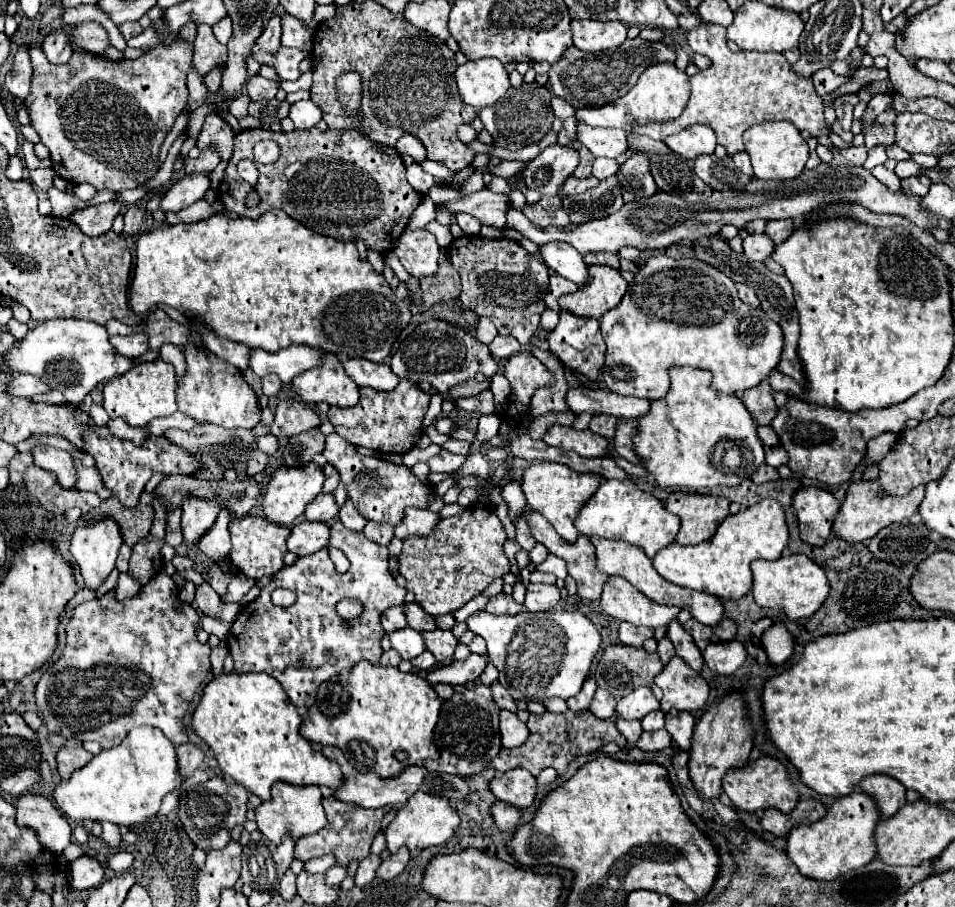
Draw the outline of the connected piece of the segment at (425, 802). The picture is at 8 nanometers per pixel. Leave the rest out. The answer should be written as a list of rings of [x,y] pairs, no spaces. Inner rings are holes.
[[[417,791],[413,797],[407,799],[407,803],[397,811],[397,817],[385,829],[387,849],[391,853],[397,853],[397,849],[403,845],[409,849],[425,849],[431,845],[443,845],[445,841],[453,837],[457,827],[459,827],[459,815],[457,815],[457,809],[451,807],[451,801],[447,797]]]

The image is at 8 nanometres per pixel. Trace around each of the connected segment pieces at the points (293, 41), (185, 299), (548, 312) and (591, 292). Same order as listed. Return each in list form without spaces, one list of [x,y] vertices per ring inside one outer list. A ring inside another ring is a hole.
[[[283,13],[283,35],[281,35],[281,45],[285,47],[295,47],[295,49],[309,49],[311,45],[311,31],[297,19],[291,17],[289,13]]]
[[[267,211],[257,219],[229,219],[225,215],[213,215],[209,219],[203,219],[199,223],[179,223],[179,225],[161,225],[159,229],[153,229],[151,233],[145,233],[137,241],[137,261],[135,261],[135,275],[131,281],[131,293],[129,293],[129,303],[135,313],[147,313],[153,309],[157,303],[167,303],[181,311],[187,317],[199,317],[199,321],[205,321],[209,329],[213,329],[219,337],[227,337],[237,343],[245,345],[255,345],[259,349],[267,349],[271,353],[289,347],[291,343],[295,345],[309,345],[313,349],[325,349],[331,353],[337,353],[339,357],[363,357],[367,361],[381,363],[389,353],[401,331],[409,325],[411,321],[411,303],[413,303],[413,291],[405,299],[397,299],[395,291],[387,285],[385,277],[377,273],[369,261],[363,261],[357,245],[353,241],[339,241],[333,237],[317,235],[315,231],[307,229],[299,221],[291,219],[283,211]]]
[[[547,307],[547,309],[543,311],[543,315],[541,315],[541,327],[543,327],[545,331],[551,331],[551,329],[555,329],[557,321],[559,321],[559,311],[553,311],[553,309]]]
[[[591,265],[589,267],[589,279],[585,285],[581,285],[575,293],[567,295],[567,297],[561,297],[559,299],[559,307],[563,311],[569,311],[577,317],[589,317],[589,319],[601,319],[607,311],[615,309],[619,305],[619,301],[623,299],[625,291],[627,291],[627,281],[619,275],[617,269],[613,267],[597,267],[597,265]]]

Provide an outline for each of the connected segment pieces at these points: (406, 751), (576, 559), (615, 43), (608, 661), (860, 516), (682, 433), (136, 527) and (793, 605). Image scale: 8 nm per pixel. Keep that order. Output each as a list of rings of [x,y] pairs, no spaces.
[[[359,661],[319,685],[315,703],[307,711],[299,733],[307,741],[339,747],[361,773],[375,771],[381,777],[393,777],[417,761],[439,759],[433,745],[439,709],[441,699],[417,673],[401,673],[397,667]]]
[[[525,511],[523,517],[525,517],[525,521],[527,521],[527,525],[529,525],[531,535],[535,537],[535,541],[543,543],[543,545],[549,549],[549,553],[561,557],[561,559],[567,563],[567,571],[569,571],[569,575],[577,581],[577,587],[579,587],[579,593],[577,593],[577,595],[579,595],[581,599],[591,599],[591,601],[599,599],[599,593],[601,593],[601,589],[603,589],[603,581],[607,581],[607,575],[605,575],[605,573],[599,573],[597,567],[595,567],[595,547],[593,547],[593,543],[589,541],[589,537],[579,535],[579,539],[577,539],[575,543],[567,543],[567,541],[563,541],[563,539],[555,533],[555,529],[547,523],[547,519],[541,517],[541,513],[537,513],[537,511]]]
[[[571,21],[573,43],[581,51],[601,51],[619,47],[627,39],[627,27],[619,21]]]
[[[609,645],[603,651],[601,661],[597,663],[595,679],[597,679],[597,685],[601,689],[607,689],[615,699],[621,699],[621,697],[629,695],[633,689],[637,689],[641,685],[651,687],[653,693],[657,697],[661,697],[661,689],[653,683],[655,675],[659,675],[661,669],[663,669],[663,663],[661,663],[659,655],[657,653],[649,653],[645,647],[637,649],[637,647],[627,647],[627,645]]]
[[[863,479],[863,481],[851,483],[833,529],[847,543],[863,543],[871,537],[875,537],[883,527],[903,521],[903,519],[909,519],[913,513],[917,513],[917,507],[923,501],[923,495],[925,495],[925,485],[911,489],[911,493],[907,493],[903,497],[895,497],[895,495],[883,493],[879,481],[865,481]]]
[[[675,367],[671,369],[671,391],[665,399],[651,403],[651,413],[637,419],[639,433],[633,437],[637,455],[643,459],[643,467],[653,473],[655,483],[661,487],[679,489],[711,489],[717,485],[737,487],[741,481],[749,479],[759,465],[765,461],[763,443],[757,437],[757,423],[747,411],[745,403],[737,395],[725,395],[711,387],[711,373],[697,367]]]
[[[109,497],[103,501],[103,505],[99,505],[99,509],[93,509],[91,513],[83,515],[83,521],[91,523],[103,517],[113,517],[121,527],[123,541],[133,547],[139,539],[147,537],[153,521],[153,507],[137,505],[135,509],[127,509],[121,501],[117,501],[117,497]]]
[[[789,555],[775,561],[757,559],[751,563],[753,571],[753,595],[757,605],[767,609],[781,609],[789,621],[811,617],[829,595],[829,579],[825,571],[813,563],[807,555]]]

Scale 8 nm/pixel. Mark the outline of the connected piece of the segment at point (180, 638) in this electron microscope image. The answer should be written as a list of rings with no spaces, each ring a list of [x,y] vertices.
[[[159,573],[141,587],[137,597],[117,601],[113,597],[115,593],[107,591],[103,597],[75,607],[67,625],[67,647],[59,661],[43,673],[35,689],[39,713],[51,733],[79,741],[111,739],[101,743],[103,749],[111,749],[119,745],[115,739],[123,741],[127,729],[133,729],[135,725],[153,725],[161,729],[175,747],[187,743],[183,717],[191,705],[195,689],[211,669],[211,647],[197,641],[195,631],[199,615],[191,605],[179,603],[177,591],[175,581],[169,575]]]

